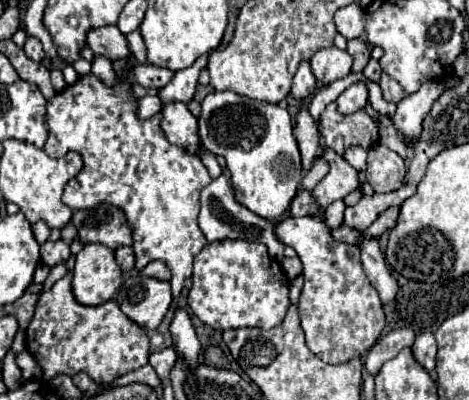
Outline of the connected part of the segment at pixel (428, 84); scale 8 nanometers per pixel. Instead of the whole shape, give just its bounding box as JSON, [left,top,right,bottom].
[393,78,445,140]

